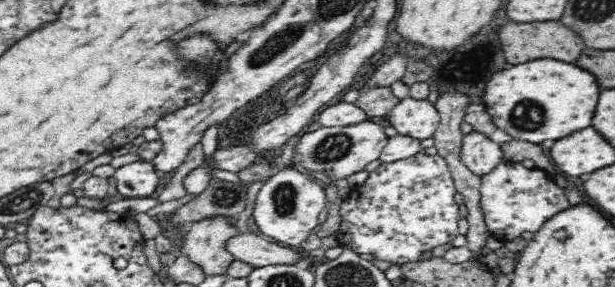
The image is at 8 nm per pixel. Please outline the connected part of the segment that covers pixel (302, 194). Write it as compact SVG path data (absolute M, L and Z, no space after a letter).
M287 166L276 169L257 192L252 219L264 238L299 249L300 243L307 240L307 236L319 224L319 214L327 208L327 204L326 191L320 184L295 167Z

